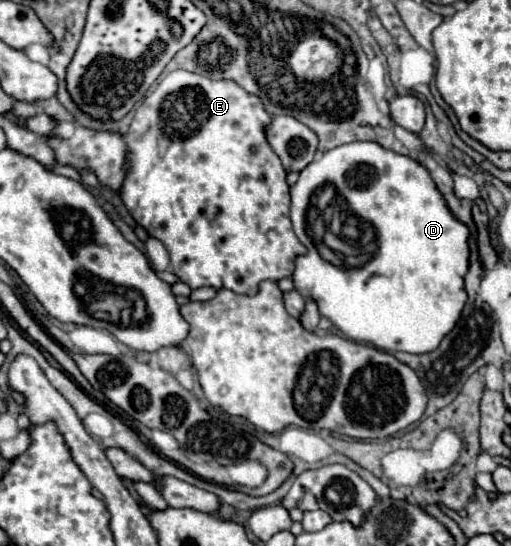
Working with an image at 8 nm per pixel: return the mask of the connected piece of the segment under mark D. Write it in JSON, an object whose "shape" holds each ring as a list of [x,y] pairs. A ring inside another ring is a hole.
{"shape":[[[353,141],[353,143],[347,143],[347,145],[335,147],[335,149],[327,151],[327,153],[323,153],[323,155],[319,155],[317,159],[313,159],[313,161],[299,173],[297,183],[291,187],[291,213],[289,213],[289,219],[291,219],[291,223],[293,223],[293,231],[295,231],[297,239],[307,247],[307,253],[297,255],[297,259],[295,259],[293,285],[295,285],[295,289],[299,291],[299,295],[301,295],[305,301],[309,301],[309,299],[315,301],[317,307],[319,307],[321,317],[327,317],[347,339],[357,341],[357,343],[371,343],[373,347],[383,349],[383,351],[389,351],[389,353],[391,353],[391,351],[405,351],[405,353],[421,355],[421,353],[431,353],[431,351],[435,351],[435,349],[439,347],[441,339],[455,327],[457,319],[461,317],[463,305],[465,305],[465,301],[467,301],[467,293],[465,293],[465,287],[463,287],[463,277],[465,277],[465,271],[467,271],[467,255],[469,255],[467,237],[469,237],[469,229],[467,229],[461,221],[457,221],[457,219],[453,217],[453,213],[447,209],[445,199],[443,199],[441,193],[437,191],[437,187],[435,187],[429,171],[427,171],[423,165],[419,165],[419,163],[415,163],[413,159],[403,157],[403,155],[399,155],[399,153],[391,153],[389,149],[383,149],[381,145],[375,145],[375,143],[371,143],[371,141],[367,141],[367,143],[363,143],[363,141]],[[325,183],[331,183],[331,185],[339,191],[339,195],[345,197],[349,209],[351,209],[359,219],[365,219],[367,223],[371,223],[373,229],[375,229],[377,247],[375,247],[375,253],[373,253],[367,261],[363,261],[363,265],[357,265],[357,267],[337,267],[337,265],[325,261],[325,259],[319,255],[319,251],[315,249],[313,241],[309,239],[309,235],[307,235],[307,217],[305,217],[305,215],[307,215],[309,199],[311,199],[311,195],[313,195],[319,187],[323,187]]]}

